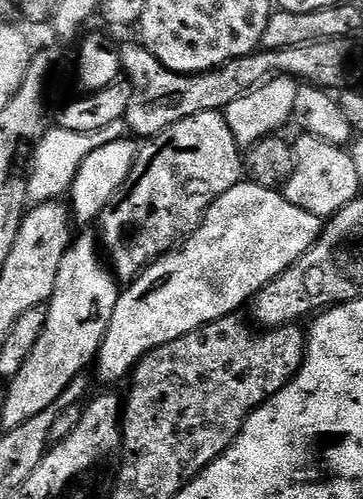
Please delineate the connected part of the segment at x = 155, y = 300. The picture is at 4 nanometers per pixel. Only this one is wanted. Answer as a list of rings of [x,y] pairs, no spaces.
[[[242,181],[220,196],[205,211],[200,226],[170,251],[150,264],[136,280],[118,295],[115,311],[108,324],[107,334],[95,357],[95,370],[105,384],[124,381],[138,361],[151,350],[178,340],[191,330],[204,328],[221,317],[234,315],[277,276],[314,245],[324,228],[322,217],[313,215],[287,202],[278,189],[261,187]]]

